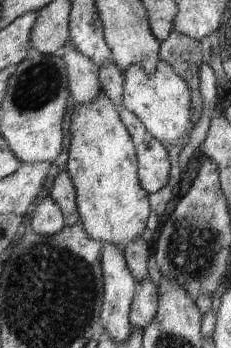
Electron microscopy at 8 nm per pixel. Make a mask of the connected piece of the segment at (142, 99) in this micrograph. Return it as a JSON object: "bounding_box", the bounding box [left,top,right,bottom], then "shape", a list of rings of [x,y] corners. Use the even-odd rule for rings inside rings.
{"bounding_box":[122,59,200,149],"shape":[[[160,59],[156,72],[146,74],[138,66],[128,66],[122,71],[124,74],[124,92],[122,92],[122,105],[132,112],[141,124],[160,143],[170,149],[171,146],[181,145],[183,148],[190,140],[190,134],[196,126],[194,119],[200,114],[200,102],[196,93],[190,86]]]}

